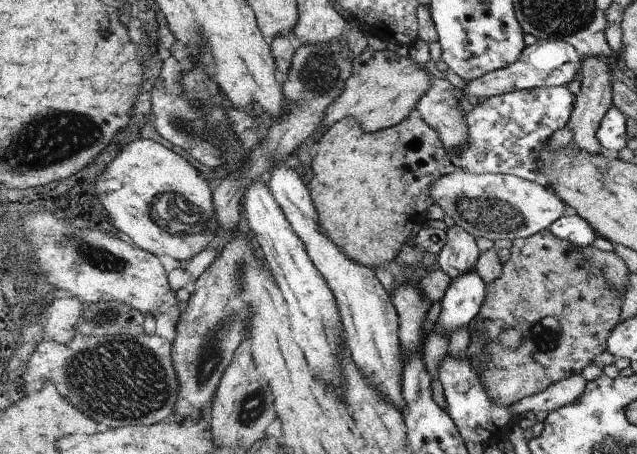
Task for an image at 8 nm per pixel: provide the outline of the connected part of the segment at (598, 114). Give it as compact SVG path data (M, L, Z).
M586 56L582 57L582 60L581 88L575 97L567 126L573 131L573 141L581 150L598 154L602 146L597 138L597 131L604 114L613 105L613 72L610 64L606 63L600 56Z

